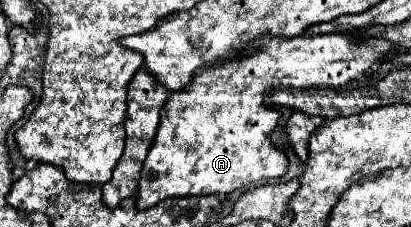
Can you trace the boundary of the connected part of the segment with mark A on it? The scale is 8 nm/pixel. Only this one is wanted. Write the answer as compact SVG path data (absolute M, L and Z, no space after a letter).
M333 33L333 35L315 35L315 37L293 37L293 39L263 39L263 43L255 43L259 47L259 51L255 51L253 55L249 55L247 59L239 59L239 61L231 61L231 63L223 63L223 67L207 67L207 71L199 71L199 79L195 79L195 83L191 83L191 87L187 87L187 91L179 91L179 95L171 95L163 109L161 109L161 123L159 123L159 129L157 129L157 135L155 135L155 141L149 149L149 155L145 159L145 165L141 169L141 179L139 179L139 189L137 189L137 209L139 211L145 211L149 207L155 207L159 201L167 199L167 197L199 197L199 195L219 195L219 197L225 197L229 193L233 193L235 189L241 189L241 187L247 187L251 183L259 183L263 179L279 179L287 173L287 157L283 151L279 151L273 143L271 143L271 135L277 127L277 121L279 121L279 113L271 107L271 103L267 103L267 95L273 91L273 85L293 85L293 87L311 87L313 83L323 83L323 87L343 87L347 85L349 81L365 81L367 75L375 73L379 69L379 61L389 53L393 51L395 47L387 41L375 41L375 39L363 39L361 43L357 39L353 39L351 35L339 35L339 33Z

